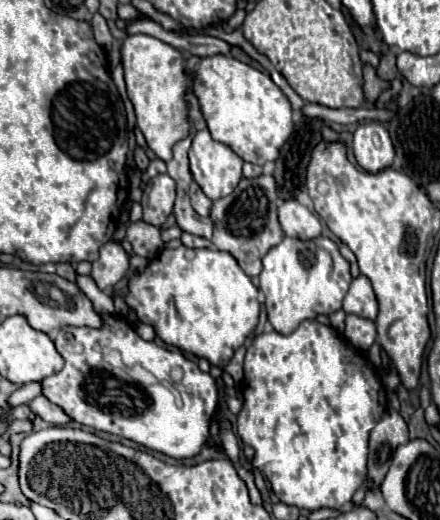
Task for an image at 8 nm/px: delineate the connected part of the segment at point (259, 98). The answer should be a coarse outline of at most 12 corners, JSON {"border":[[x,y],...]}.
{"border":[[232,56],[192,78],[212,138],[244,162],[276,160],[292,106]]}

